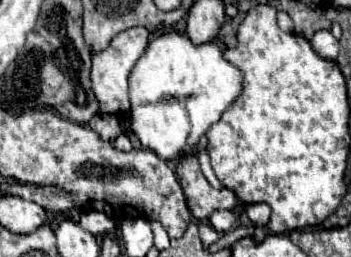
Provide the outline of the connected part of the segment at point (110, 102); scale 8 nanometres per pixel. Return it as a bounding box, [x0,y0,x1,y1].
[91,28,149,116]

